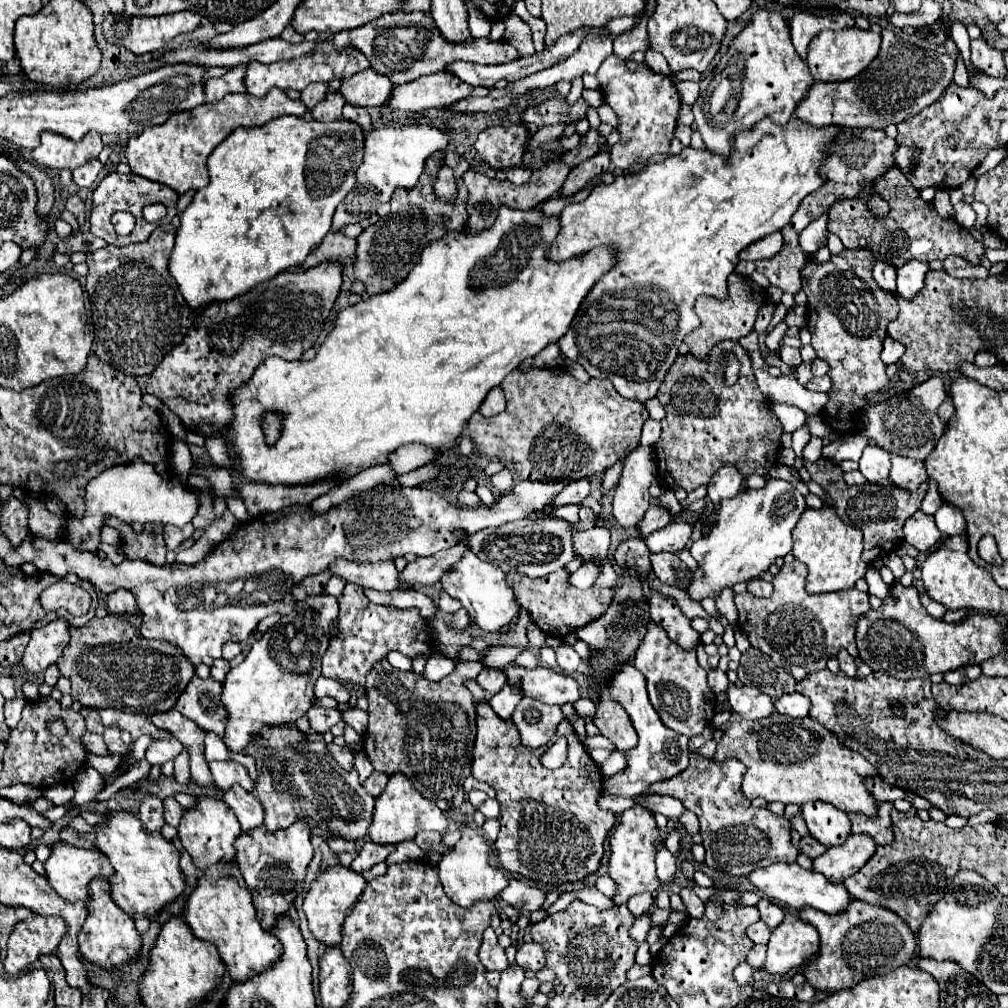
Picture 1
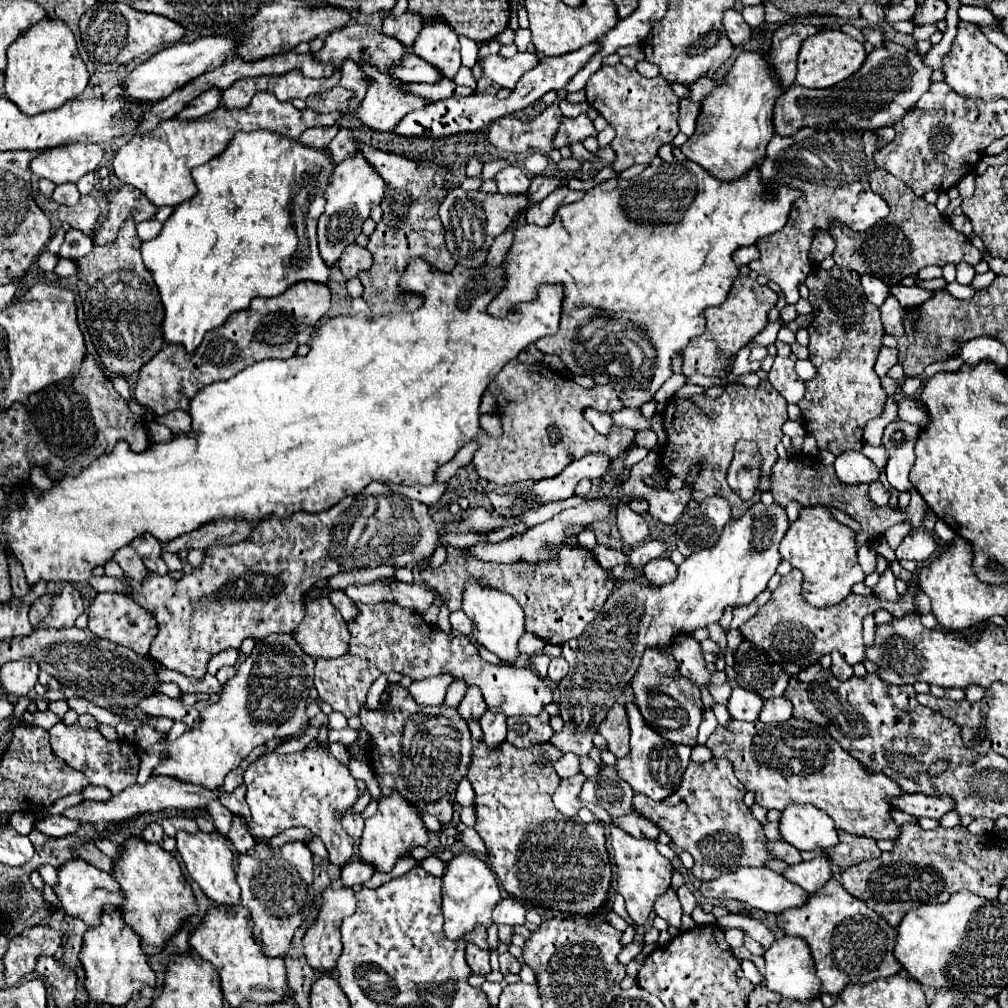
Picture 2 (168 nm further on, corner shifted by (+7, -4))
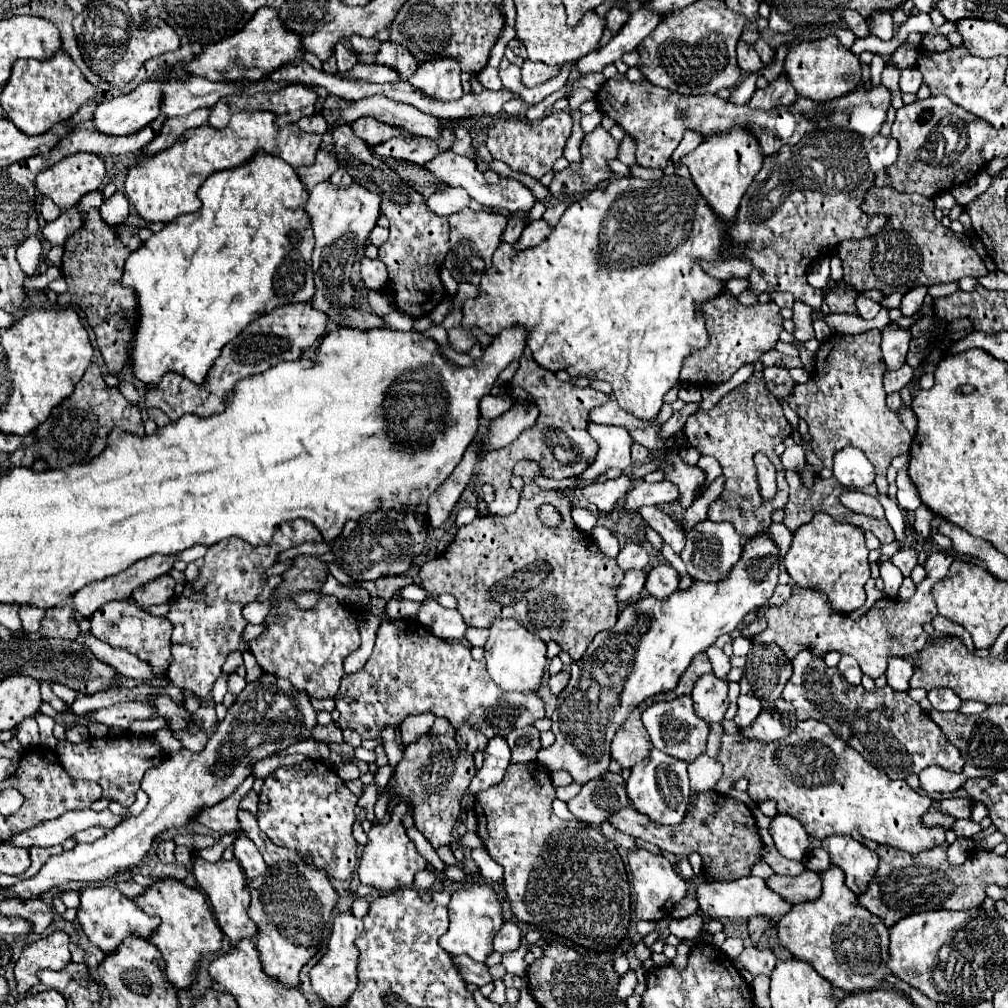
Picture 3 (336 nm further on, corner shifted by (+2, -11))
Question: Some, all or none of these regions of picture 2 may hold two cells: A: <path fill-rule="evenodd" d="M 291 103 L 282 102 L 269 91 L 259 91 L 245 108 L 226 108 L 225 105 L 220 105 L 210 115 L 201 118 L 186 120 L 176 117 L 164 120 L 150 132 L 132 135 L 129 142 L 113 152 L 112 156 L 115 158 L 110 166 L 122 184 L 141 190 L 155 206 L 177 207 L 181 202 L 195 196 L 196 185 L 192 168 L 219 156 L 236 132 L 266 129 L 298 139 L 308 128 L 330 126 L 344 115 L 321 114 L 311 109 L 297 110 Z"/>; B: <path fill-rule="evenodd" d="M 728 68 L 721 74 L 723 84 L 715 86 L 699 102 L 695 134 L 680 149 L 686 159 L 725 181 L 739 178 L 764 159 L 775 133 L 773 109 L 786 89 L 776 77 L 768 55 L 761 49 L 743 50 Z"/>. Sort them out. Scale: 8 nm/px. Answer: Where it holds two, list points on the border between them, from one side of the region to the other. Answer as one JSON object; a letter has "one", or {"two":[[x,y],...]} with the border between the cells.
{"A":"one","B":"one"}

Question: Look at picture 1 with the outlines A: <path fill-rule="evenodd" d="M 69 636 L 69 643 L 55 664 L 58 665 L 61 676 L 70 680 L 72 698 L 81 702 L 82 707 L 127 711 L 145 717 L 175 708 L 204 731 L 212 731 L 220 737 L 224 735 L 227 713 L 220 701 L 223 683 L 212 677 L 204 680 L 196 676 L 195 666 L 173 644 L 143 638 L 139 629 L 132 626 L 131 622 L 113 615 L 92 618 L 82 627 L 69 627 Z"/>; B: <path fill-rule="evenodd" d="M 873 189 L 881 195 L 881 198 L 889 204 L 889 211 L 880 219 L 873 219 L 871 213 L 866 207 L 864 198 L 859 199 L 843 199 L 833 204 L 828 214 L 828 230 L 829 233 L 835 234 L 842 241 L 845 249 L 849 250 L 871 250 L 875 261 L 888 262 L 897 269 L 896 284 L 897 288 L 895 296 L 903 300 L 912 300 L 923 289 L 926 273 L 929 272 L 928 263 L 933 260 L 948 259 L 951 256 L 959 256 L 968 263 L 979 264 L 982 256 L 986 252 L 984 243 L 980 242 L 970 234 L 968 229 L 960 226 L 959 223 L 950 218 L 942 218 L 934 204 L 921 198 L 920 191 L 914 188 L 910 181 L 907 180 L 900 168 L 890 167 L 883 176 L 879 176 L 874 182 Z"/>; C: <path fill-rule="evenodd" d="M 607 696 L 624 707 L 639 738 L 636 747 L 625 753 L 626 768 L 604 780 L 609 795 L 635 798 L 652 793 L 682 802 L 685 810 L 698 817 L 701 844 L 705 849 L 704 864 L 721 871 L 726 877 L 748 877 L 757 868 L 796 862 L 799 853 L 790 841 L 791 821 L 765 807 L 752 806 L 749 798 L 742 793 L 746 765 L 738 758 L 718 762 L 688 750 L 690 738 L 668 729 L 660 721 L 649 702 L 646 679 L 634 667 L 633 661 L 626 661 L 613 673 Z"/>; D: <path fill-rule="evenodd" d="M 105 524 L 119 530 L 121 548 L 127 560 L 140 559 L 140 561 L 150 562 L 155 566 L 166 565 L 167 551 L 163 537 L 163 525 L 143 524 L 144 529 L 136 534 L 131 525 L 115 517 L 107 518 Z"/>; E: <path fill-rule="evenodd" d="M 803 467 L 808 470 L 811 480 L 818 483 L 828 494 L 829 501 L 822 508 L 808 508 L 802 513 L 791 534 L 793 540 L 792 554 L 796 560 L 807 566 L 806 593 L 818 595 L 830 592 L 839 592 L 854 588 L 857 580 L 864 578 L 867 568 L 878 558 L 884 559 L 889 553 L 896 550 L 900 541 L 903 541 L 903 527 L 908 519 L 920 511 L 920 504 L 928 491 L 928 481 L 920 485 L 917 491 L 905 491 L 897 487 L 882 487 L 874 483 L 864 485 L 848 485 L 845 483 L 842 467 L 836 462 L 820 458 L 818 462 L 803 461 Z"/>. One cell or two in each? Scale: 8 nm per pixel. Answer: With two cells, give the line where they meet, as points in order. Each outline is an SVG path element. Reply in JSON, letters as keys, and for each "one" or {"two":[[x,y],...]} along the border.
{"A":{"two":[[194,674],[176,698],[174,707]]},"B":{"two":[[927,263],[921,260],[909,260],[897,269]]},"C":{"two":[[691,752],[685,769],[673,777],[656,781],[648,789],[649,792]]},"D":"one","E":{"two":[[826,504],[829,504],[843,521],[860,531],[860,557],[868,565]]}}

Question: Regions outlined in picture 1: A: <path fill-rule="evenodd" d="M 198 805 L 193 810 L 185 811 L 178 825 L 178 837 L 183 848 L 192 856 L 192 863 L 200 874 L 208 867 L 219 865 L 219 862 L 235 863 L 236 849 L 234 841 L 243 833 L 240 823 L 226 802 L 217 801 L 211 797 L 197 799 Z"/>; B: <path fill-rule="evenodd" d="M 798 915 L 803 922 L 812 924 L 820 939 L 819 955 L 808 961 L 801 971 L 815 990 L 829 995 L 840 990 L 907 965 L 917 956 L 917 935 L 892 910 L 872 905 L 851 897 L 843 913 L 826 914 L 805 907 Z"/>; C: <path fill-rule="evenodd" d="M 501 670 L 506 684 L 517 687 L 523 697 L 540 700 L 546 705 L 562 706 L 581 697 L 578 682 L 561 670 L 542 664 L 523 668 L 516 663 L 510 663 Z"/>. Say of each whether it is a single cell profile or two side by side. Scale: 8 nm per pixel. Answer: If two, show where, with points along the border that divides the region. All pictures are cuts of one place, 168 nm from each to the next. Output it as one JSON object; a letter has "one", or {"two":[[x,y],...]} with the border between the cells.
{"A":"one","B":"one","C":"one"}

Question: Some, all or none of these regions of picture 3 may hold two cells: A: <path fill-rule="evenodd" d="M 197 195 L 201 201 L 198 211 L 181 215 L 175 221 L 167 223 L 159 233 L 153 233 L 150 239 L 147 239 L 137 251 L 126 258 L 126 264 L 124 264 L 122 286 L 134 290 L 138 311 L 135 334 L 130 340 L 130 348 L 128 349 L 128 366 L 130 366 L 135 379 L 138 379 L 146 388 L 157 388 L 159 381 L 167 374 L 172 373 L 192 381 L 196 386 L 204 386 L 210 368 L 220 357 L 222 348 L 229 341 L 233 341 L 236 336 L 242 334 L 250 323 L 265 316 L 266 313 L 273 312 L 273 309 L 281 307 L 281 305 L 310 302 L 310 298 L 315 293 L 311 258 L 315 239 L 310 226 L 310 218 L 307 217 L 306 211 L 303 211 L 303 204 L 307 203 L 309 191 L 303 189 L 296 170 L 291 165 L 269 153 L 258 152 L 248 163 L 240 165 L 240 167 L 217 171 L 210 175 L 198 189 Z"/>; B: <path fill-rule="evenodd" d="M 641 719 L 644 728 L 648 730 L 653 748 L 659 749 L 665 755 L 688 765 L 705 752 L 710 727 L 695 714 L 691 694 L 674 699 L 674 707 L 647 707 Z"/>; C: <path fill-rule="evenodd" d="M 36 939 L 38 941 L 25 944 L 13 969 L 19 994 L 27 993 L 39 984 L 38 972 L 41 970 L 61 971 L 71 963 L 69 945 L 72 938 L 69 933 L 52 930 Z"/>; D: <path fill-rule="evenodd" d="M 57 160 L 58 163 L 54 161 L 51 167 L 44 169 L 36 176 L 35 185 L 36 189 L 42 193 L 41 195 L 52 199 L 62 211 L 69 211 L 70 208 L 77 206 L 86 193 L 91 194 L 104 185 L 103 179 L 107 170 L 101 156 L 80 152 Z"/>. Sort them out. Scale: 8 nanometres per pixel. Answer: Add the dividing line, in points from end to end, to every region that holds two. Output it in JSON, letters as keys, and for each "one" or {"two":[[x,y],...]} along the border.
{"A":"one","B":"one","C":"one","D":"one"}

